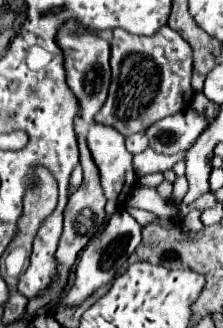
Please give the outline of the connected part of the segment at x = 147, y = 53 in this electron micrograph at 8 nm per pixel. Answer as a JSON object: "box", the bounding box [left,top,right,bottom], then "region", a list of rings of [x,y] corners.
{"box":[94,26,194,136],"region":[[[166,26],[152,36],[136,36],[126,30],[114,30],[110,46],[112,82],[104,106],[94,116],[98,124],[112,126],[122,136],[130,136],[144,132],[160,118],[186,108],[186,104],[194,96],[194,88],[190,84],[192,48],[176,30]]]}

